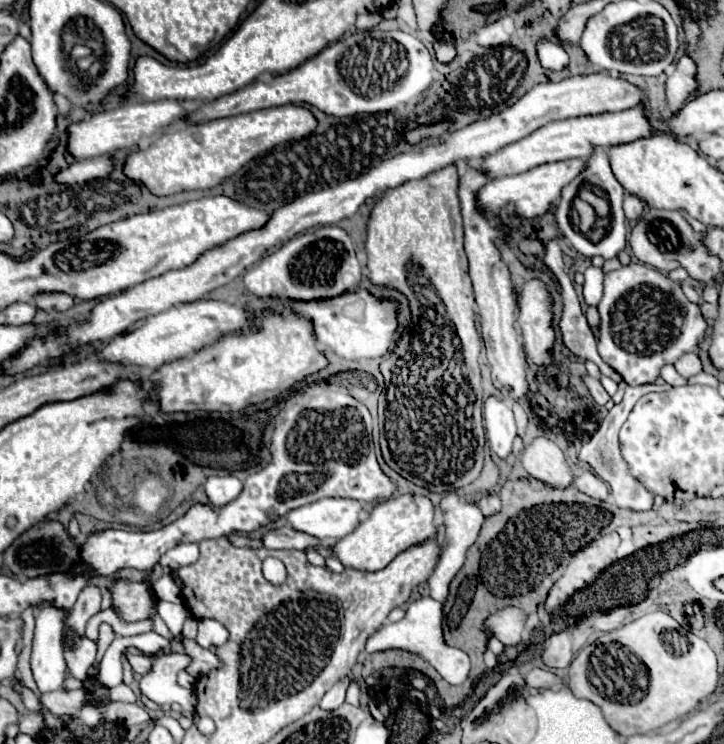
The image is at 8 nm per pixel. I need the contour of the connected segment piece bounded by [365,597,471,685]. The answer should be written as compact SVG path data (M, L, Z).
M421 597L413 603L409 603L405 617L401 621L387 623L381 629L377 629L377 633L373 633L369 637L369 641L365 643L365 649L368 653L387 649L407 649L411 653L421 655L427 663L431 663L451 685L461 685L469 675L471 663L469 663L469 657L461 649L445 645L443 629L441 629L443 616L443 605L439 601L435 601L433 597Z

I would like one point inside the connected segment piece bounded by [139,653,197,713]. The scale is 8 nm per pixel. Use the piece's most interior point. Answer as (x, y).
(159, 683)

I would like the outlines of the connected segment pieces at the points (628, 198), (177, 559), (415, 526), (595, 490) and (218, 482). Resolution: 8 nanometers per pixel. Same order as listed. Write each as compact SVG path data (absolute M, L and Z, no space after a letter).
M627 193L625 195L625 203L623 203L623 209L625 209L625 217L629 219L629 221L637 221L639 217L641 217L641 213L643 213L643 209L645 209L647 205L645 205L645 201L641 201L639 197L633 197L631 193Z
M181 543L167 551L167 567L175 569L175 567L191 565L193 561L197 561L197 557L199 557L197 543Z
M397 495L383 503L377 503L373 511L357 525L353 533L331 545L333 557L337 557L347 569L361 571L379 571L389 561L395 559L407 547L421 543L429 537L435 537L437 531L433 527L433 503L423 495Z
M581 471L573 477L573 487L577 487L579 491L587 493L589 497L595 497L595 499L607 499L609 497L609 489L607 485L597 477L593 475L591 471Z
M233 475L209 477L205 483L205 493L209 497L209 503L215 507L221 507L233 501L241 493L241 489L243 489L243 481L239 481Z

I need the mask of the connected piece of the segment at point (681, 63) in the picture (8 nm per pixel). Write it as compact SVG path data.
M683 55L677 59L675 67L671 69L667 81L665 81L665 93L671 113L679 113L681 105L689 101L689 97L695 97L699 93L699 81L697 81L697 63L691 55Z

